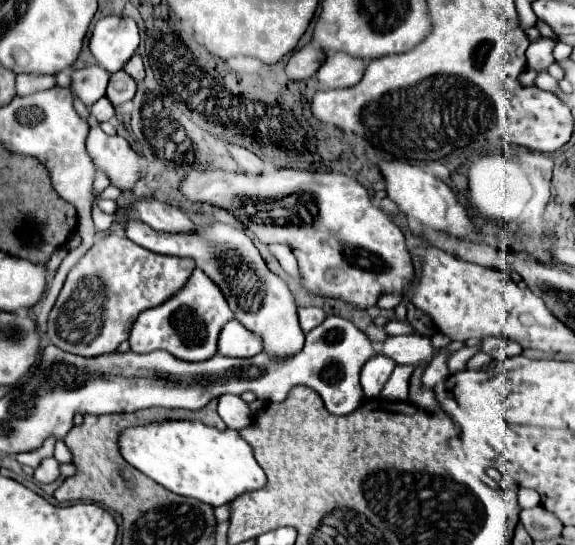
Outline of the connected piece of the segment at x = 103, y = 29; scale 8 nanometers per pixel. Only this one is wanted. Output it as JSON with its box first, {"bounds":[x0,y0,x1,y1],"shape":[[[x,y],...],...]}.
{"bounds":[89,18,139,74],"shape":[[[101,18],[89,38],[89,50],[109,74],[121,70],[139,46],[139,30],[131,18]]]}

